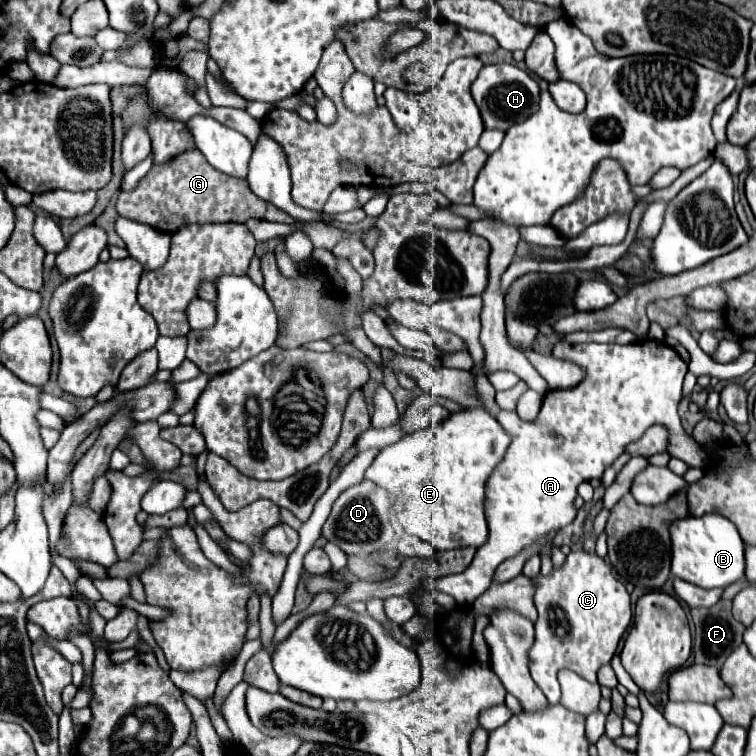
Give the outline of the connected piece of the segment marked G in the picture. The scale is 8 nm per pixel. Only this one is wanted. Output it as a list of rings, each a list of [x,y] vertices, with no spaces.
[[[198,149],[180,153],[180,157],[172,159],[172,163],[164,165],[164,169],[152,167],[136,191],[120,193],[116,209],[120,217],[146,223],[166,233],[174,233],[192,223],[244,223],[252,217],[276,223],[296,221],[278,207],[272,207],[272,203],[252,195],[248,183],[240,183],[240,179],[232,179],[230,175],[216,171]]]

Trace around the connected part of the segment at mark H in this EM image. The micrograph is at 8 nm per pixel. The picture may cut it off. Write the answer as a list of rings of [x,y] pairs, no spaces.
[[[498,63],[486,65],[484,71],[480,71],[478,79],[472,83],[472,97],[480,109],[486,129],[508,131],[512,125],[526,121],[532,113],[538,111],[540,87],[526,71],[518,69],[516,65]]]

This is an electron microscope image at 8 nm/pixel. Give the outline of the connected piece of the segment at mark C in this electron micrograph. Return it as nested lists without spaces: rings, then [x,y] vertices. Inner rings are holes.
[[[572,551],[560,567],[554,567],[550,575],[538,573],[532,577],[532,583],[538,621],[534,623],[536,641],[528,653],[528,667],[550,705],[558,705],[562,697],[558,683],[560,669],[572,669],[582,673],[586,681],[598,683],[598,669],[610,663],[620,637],[630,625],[630,595],[612,567],[588,551]]]

